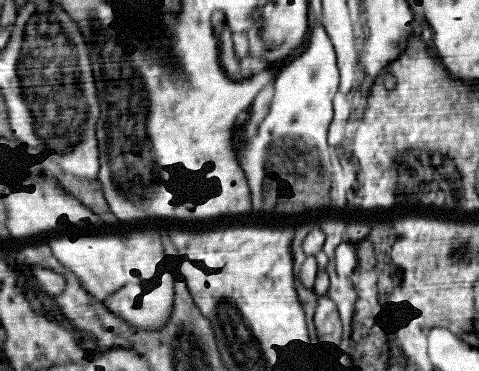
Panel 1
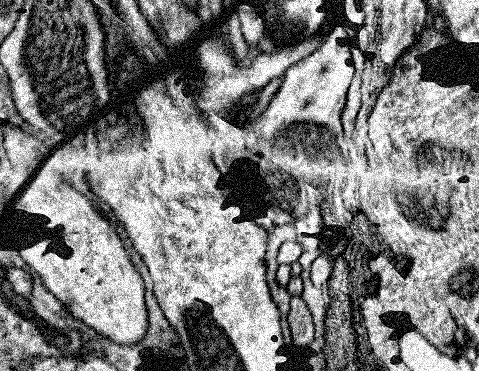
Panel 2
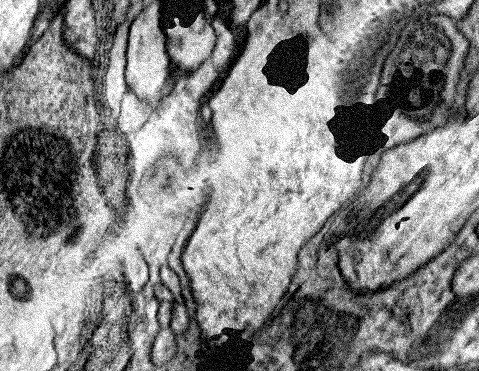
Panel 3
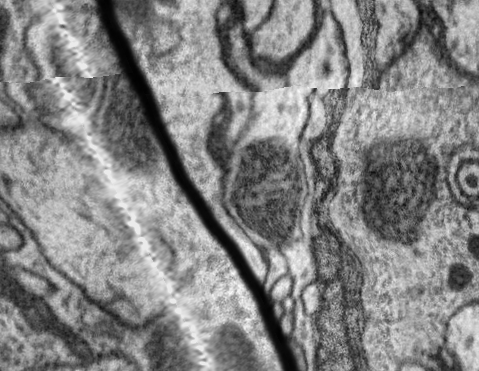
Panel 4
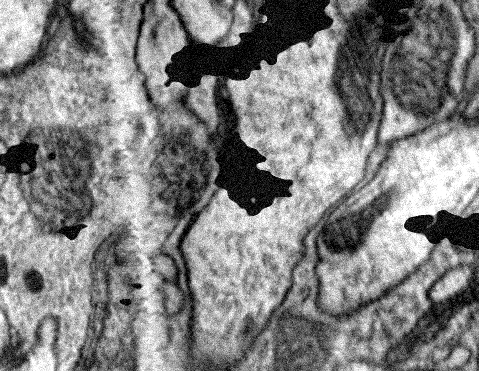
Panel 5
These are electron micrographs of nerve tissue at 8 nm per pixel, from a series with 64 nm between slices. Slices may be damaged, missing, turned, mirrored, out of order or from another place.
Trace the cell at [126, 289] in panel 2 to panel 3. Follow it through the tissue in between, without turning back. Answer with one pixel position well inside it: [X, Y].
[437, 175]

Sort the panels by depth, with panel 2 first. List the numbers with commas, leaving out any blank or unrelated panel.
2, 1, 4, 5, 3

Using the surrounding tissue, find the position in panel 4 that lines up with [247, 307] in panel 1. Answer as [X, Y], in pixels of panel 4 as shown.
[254, 331]

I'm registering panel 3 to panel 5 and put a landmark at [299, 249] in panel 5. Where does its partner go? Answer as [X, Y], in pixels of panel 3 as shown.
[297, 261]

